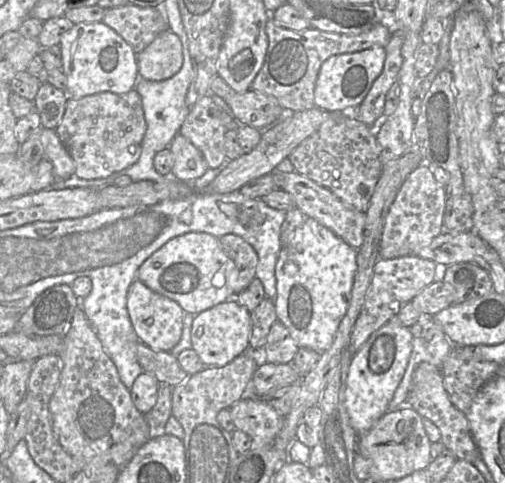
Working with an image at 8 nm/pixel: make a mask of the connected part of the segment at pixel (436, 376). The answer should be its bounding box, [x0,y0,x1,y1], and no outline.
[406,362,480,464]

